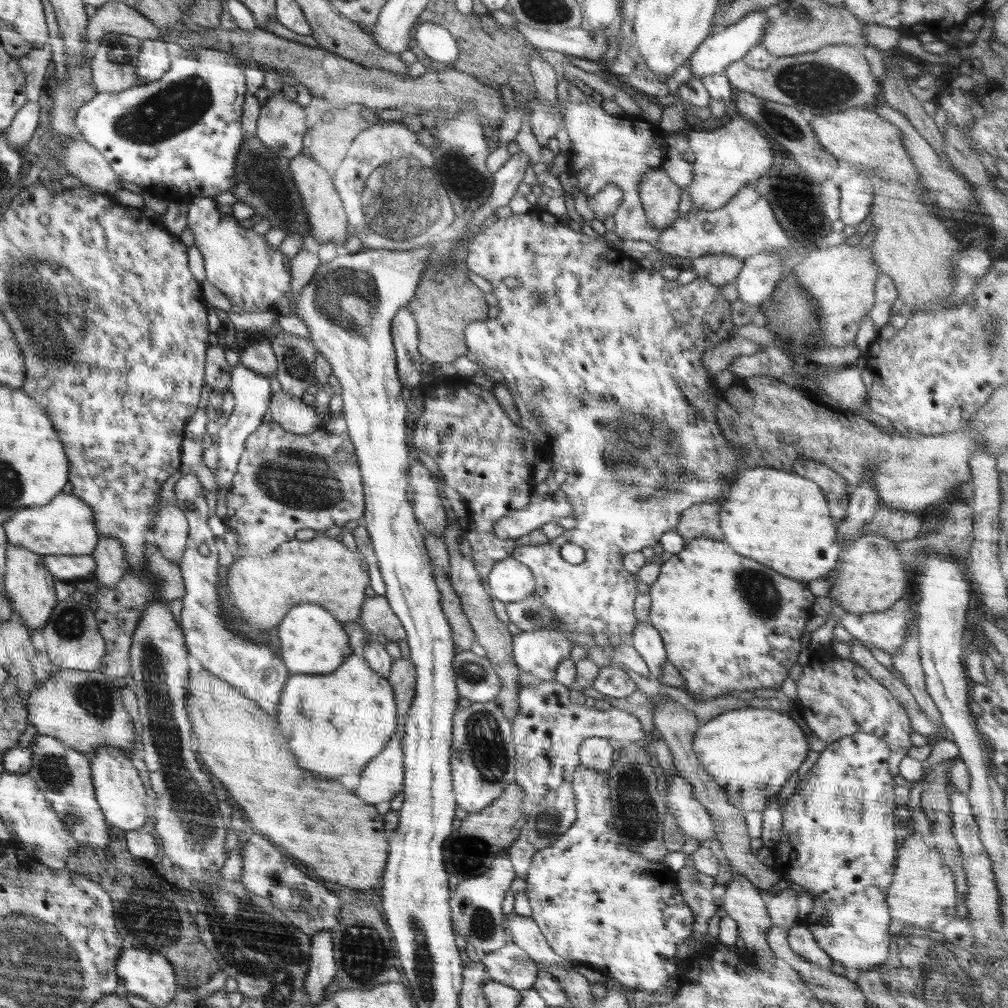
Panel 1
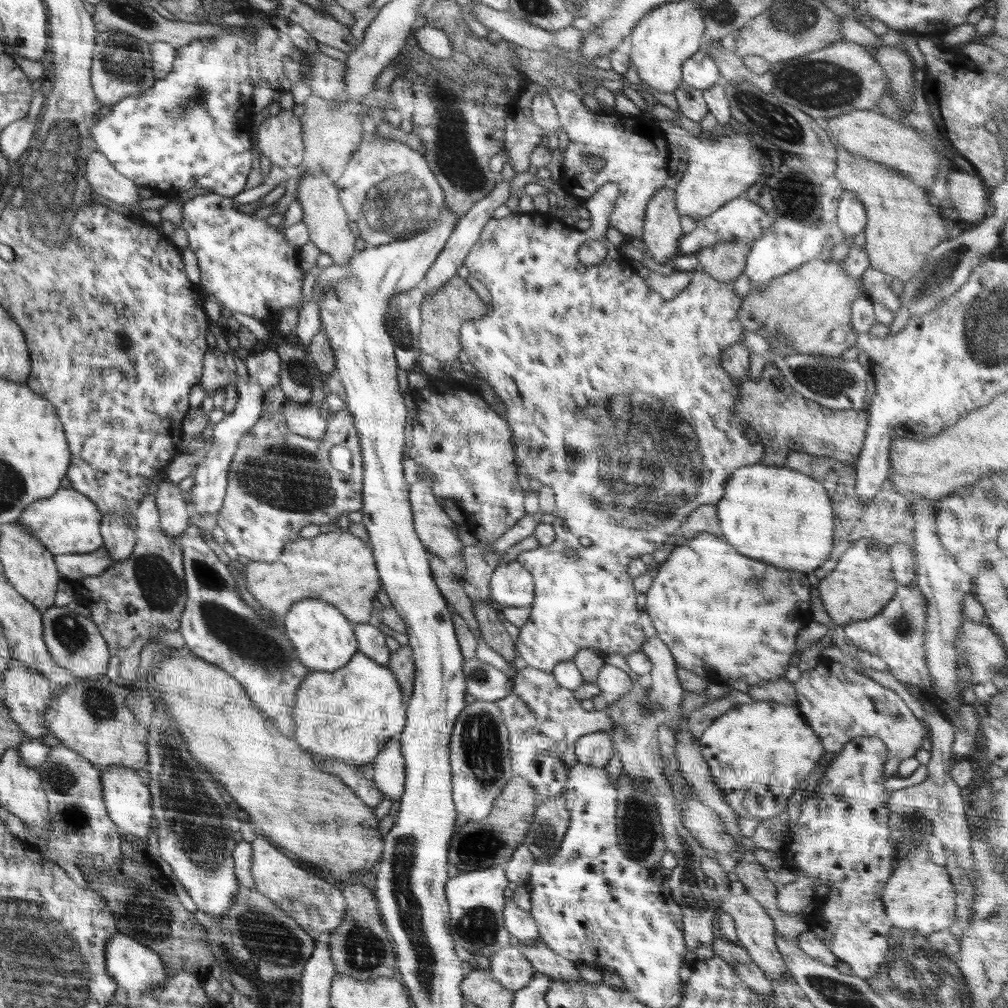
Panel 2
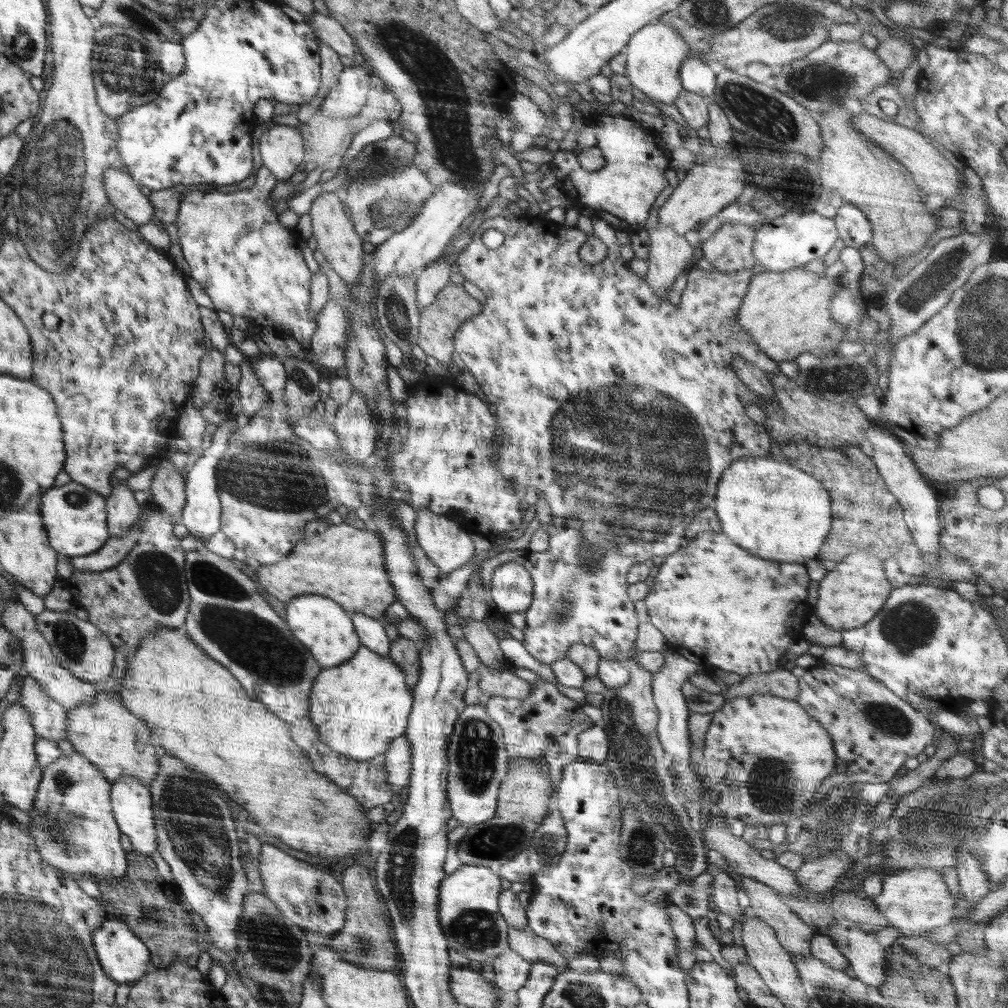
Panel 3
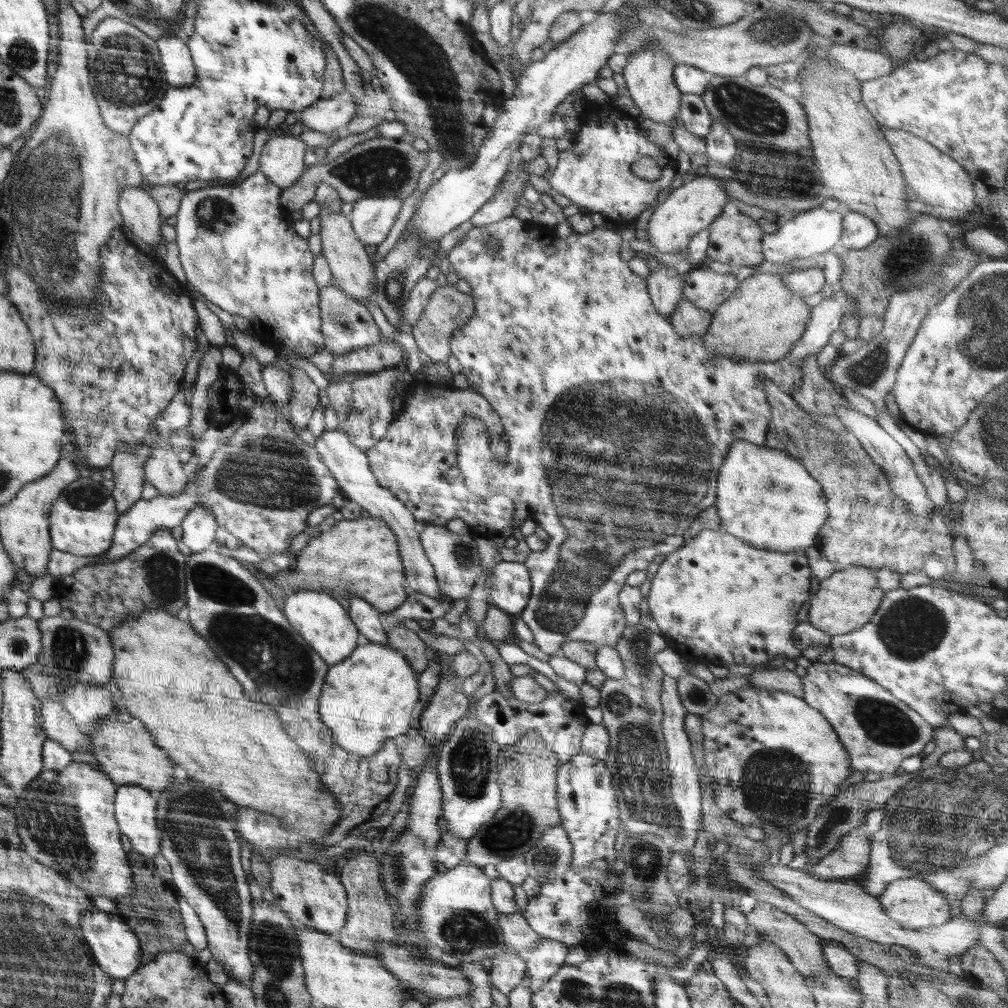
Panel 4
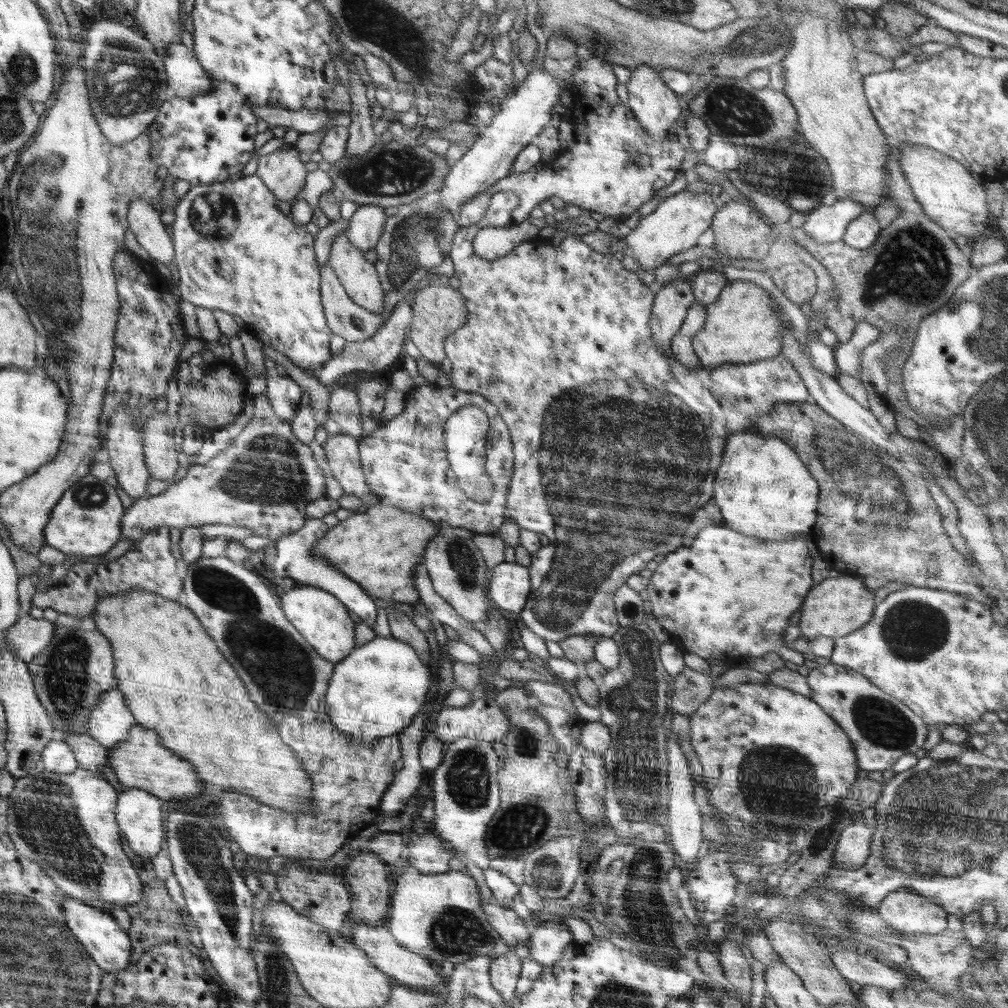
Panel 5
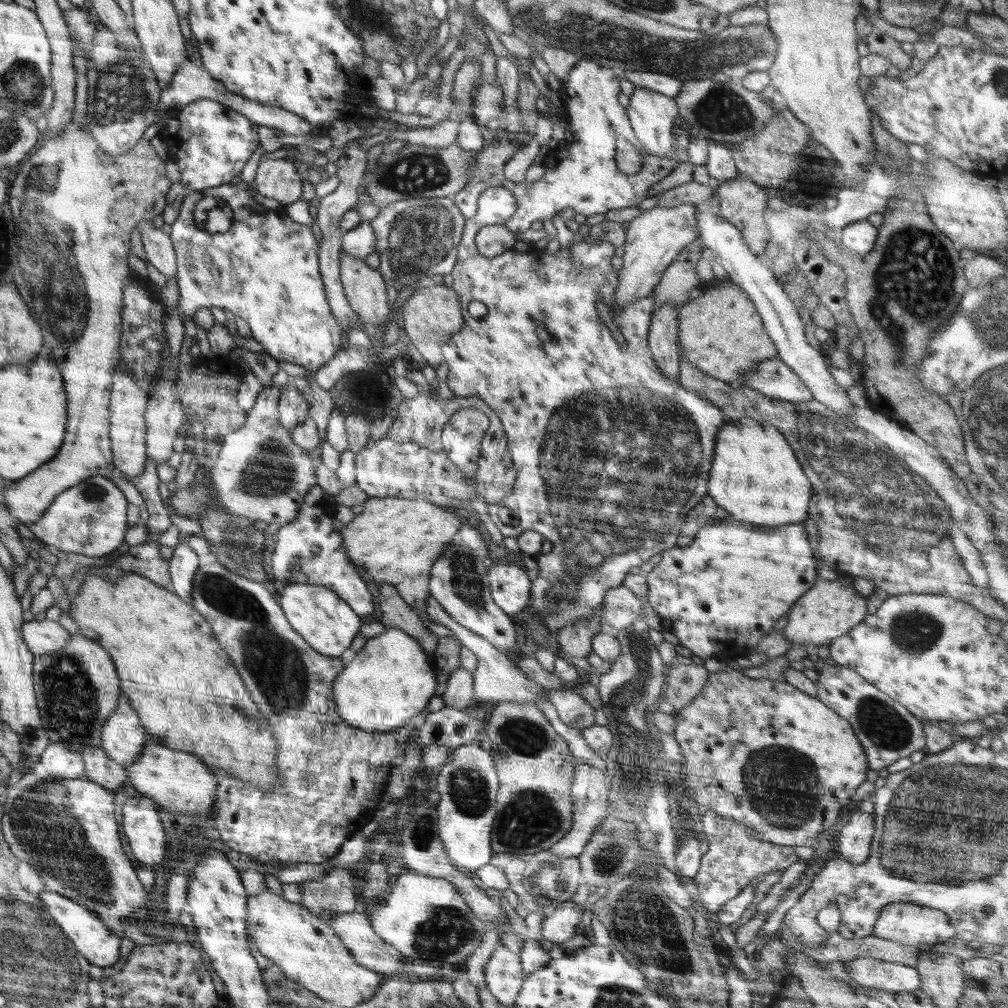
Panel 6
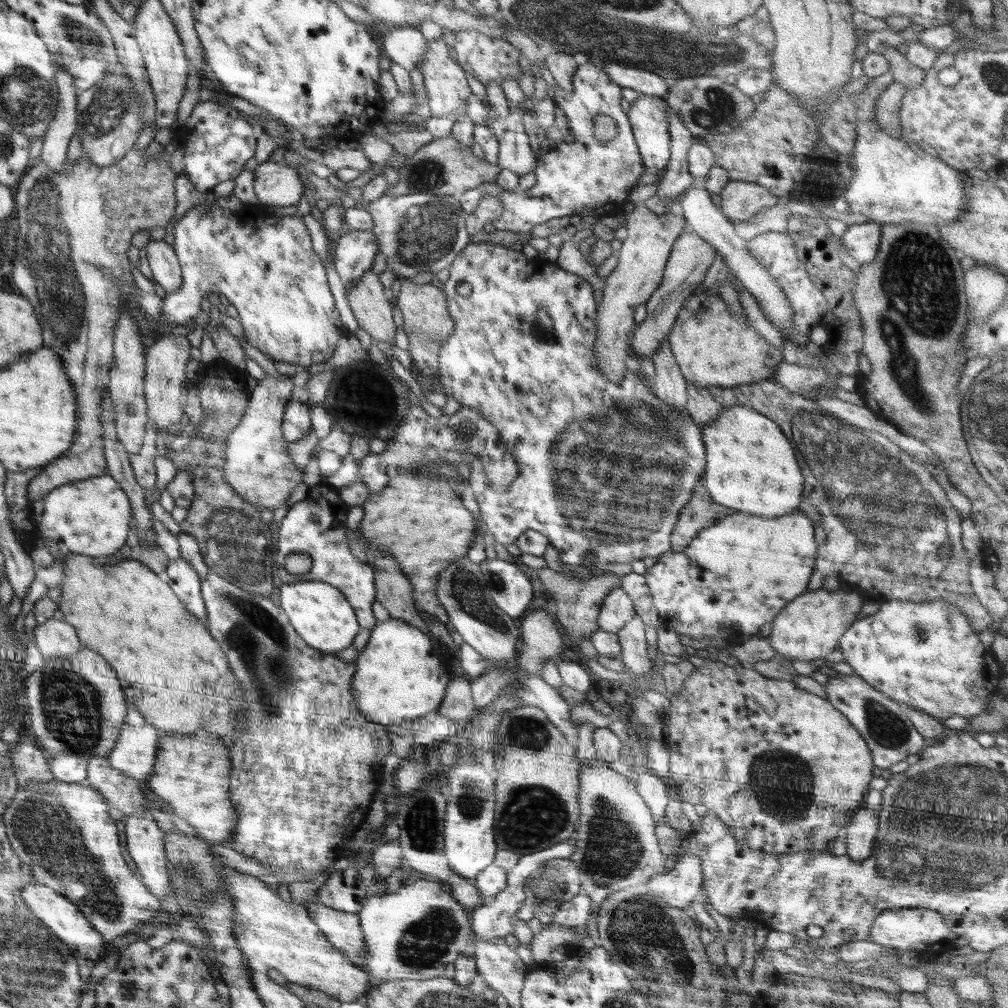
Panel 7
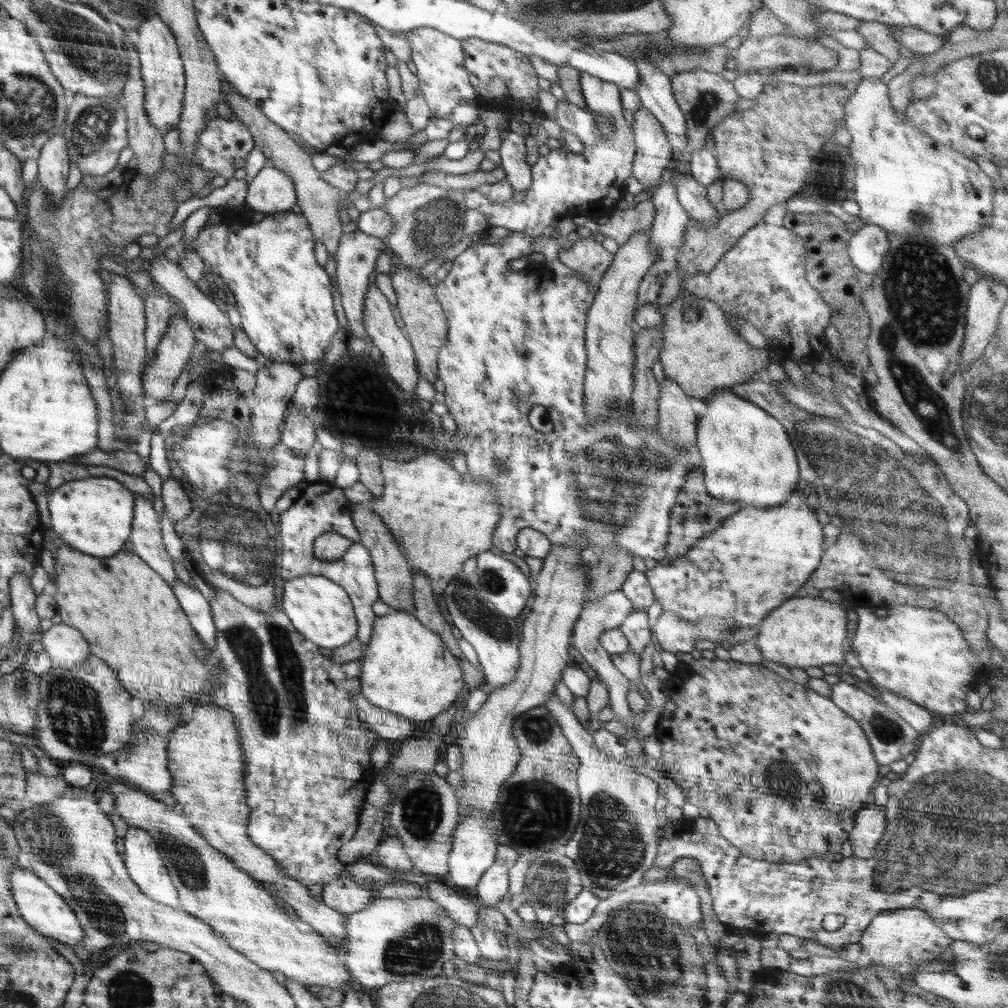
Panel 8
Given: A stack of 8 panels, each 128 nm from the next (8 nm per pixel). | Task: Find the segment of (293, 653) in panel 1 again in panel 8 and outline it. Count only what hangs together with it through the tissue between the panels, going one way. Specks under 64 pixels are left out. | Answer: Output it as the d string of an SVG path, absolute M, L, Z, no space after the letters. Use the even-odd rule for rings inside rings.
M320 575L284 581L282 612L288 615L301 636L324 648L338 648L354 640L357 634L357 619L349 595L338 584Z

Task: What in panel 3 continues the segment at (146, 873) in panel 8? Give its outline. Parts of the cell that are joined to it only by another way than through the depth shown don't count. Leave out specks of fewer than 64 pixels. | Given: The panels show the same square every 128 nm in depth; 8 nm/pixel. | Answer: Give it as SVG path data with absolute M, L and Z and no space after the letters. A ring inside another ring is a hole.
M122 776L114 781L113 812L118 826L132 841L133 849L154 854L157 834L149 787L134 776Z

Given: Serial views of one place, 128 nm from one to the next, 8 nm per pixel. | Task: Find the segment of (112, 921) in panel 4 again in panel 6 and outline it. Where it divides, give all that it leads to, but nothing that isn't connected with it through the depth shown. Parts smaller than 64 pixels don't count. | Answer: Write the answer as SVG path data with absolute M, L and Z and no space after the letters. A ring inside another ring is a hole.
M42 891L42 904L46 904L46 912L50 918L62 928L65 935L73 941L78 952L92 964L101 967L109 967L118 962L121 956L121 933L110 930L97 913L90 912L90 909L84 905L78 904L77 901L70 900L70 897L62 896L62 893L52 891Z

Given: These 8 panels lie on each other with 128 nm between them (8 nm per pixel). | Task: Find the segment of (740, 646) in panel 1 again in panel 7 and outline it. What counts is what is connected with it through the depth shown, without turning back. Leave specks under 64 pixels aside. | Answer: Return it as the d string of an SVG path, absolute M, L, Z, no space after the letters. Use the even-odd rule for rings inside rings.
M798 510L778 518L736 512L698 532L682 552L664 552L644 575L659 619L666 627L692 639L717 637L721 633L736 645L757 635L760 627L772 622L790 600L807 592L806 586L814 572L814 560L818 554L814 523Z

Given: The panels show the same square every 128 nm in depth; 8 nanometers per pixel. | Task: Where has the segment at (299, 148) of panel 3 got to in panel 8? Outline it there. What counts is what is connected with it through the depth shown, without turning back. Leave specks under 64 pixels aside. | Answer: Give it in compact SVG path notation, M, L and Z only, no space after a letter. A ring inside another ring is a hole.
M274 166L262 168L248 184L245 204L256 213L274 215L291 211L296 203L292 178Z

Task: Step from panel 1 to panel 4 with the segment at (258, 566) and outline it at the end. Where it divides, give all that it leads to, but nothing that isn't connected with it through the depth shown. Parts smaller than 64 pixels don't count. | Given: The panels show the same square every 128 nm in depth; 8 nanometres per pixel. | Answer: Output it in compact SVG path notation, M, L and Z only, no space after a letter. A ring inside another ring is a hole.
M360 517L354 520L336 522L334 526L325 527L320 536L310 539L307 545L300 551L297 558L297 568L294 571L282 571L274 576L278 586L286 592L306 590L324 592L335 598L349 601L349 596L358 596L366 600L378 613L392 612L407 602L409 595L404 590L404 566L394 531L386 525L380 517Z

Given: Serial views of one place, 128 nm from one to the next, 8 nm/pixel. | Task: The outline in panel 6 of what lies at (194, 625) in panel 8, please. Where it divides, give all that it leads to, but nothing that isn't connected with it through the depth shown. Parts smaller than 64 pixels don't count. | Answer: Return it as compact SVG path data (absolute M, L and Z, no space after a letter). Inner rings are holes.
M182 538L174 548L174 555L167 561L172 592L192 605L193 579L199 568L197 554Z

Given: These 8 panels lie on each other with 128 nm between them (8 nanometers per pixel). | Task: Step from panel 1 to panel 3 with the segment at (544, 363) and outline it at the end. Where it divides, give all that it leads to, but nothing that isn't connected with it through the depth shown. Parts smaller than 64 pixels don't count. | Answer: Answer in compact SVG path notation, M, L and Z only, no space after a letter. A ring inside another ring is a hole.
M507 214L490 218L474 232L466 249L458 254L455 265L458 272L466 280L476 284L486 296L486 301L481 303L482 311L461 324L454 335L453 342L456 354L466 365L466 371L474 376L480 390L486 394L488 403L496 413L498 430L494 435L496 452L494 452L492 466L498 468L502 478L512 482L512 487L519 491L519 494L522 495L525 487L534 486L537 496L544 498L550 506L552 528L547 530L550 532L550 546L548 545L544 552L528 551L521 560L533 581L532 601L530 607L524 611L527 628L524 630L523 645L534 659L548 665L566 657L572 644L590 646L600 653L602 659L620 661L630 657L632 655L630 649L634 647L639 628L634 603L628 599L627 594L629 588L627 573L630 568L651 560L653 556L666 558L674 554L682 546L686 524L690 524L700 510L704 510L714 502L724 470L742 457L768 457L772 446L764 424L754 422L746 415L744 409L750 404L758 405L760 402L758 395L751 391L733 370L733 360L736 356L740 356L767 374L779 372L779 364L772 358L768 358L764 352L760 352L758 346L752 342L752 338L736 322L736 313L742 305L742 299L753 277L752 269L724 273L691 266L688 270L689 281L684 287L681 303L674 306L667 300L662 304L662 300L652 292L652 288L644 278L634 273L629 268L629 262L620 257L621 244L618 243L614 230L598 215L593 214L592 222L593 230L588 234L575 227L566 228L563 223L550 221L546 216L526 214L518 218ZM488 229L494 229L504 235L503 244L494 250L488 249L482 243L482 235ZM589 235L602 240L608 250L604 260L592 265L584 263L578 255L580 246L588 240Z

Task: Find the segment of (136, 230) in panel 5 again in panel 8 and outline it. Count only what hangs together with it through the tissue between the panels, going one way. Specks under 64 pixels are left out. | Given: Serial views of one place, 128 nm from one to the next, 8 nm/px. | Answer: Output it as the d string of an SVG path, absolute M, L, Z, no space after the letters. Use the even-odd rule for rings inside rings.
M165 254L154 258L151 264L151 275L154 281L160 285L164 292L180 300L180 304L186 310L186 320L191 326L192 332L197 340L204 342L208 350L214 355L224 349L234 346L234 329L230 324L228 316L220 310L212 295L206 295L196 286L194 280L186 275L178 264L172 263Z

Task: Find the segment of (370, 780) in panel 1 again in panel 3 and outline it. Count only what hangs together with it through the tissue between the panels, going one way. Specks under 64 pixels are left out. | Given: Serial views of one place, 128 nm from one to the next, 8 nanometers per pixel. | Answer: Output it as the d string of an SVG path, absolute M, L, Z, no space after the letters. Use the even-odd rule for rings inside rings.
M405 736L395 738L384 755L386 755L384 765L388 773L386 781L392 787L392 792L399 795L400 802L404 802L405 791L410 782L410 772L412 772L412 751L408 739Z

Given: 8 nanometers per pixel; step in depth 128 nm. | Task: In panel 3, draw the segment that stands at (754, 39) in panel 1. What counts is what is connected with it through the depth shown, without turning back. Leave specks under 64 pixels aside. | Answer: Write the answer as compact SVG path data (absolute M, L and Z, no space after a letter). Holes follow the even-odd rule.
M698 56L688 57L679 70L682 89L710 98L715 90L717 70Z

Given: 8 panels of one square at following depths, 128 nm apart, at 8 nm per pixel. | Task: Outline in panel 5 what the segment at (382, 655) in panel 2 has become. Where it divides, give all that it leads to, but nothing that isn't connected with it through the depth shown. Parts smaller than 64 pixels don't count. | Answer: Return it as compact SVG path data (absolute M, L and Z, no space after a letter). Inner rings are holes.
M305 517L302 528L290 535L284 535L274 542L276 548L276 558L272 564L266 562L264 555L260 553L254 553L250 567L257 571L272 572L272 576L280 576L280 578L289 577L298 584L304 584L307 586L317 587L322 591L327 591L332 594L338 601L342 602L348 610L357 614L362 622L365 622L368 627L375 626L377 620L377 607L374 604L373 598L369 596L358 584L354 583L354 580L345 576L342 572L339 572L336 568L333 568L329 564L327 558L323 556L317 556L314 553L314 544L318 542L328 532L329 528L322 519Z

